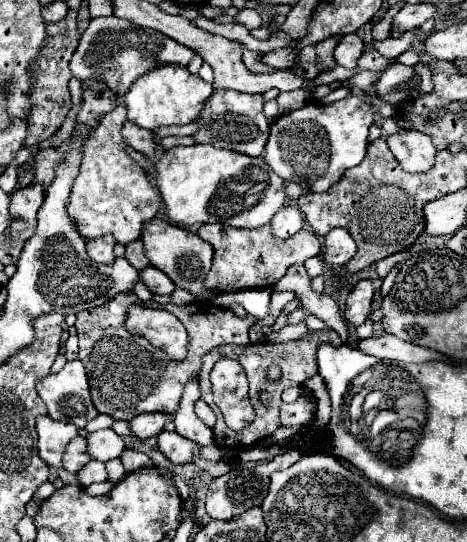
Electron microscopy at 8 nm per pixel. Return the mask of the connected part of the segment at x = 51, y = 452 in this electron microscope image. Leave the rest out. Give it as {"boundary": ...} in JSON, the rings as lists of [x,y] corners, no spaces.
{"boundary":[[[51,417],[37,419],[37,435],[39,435],[39,457],[55,469],[63,469],[63,451],[75,435],[79,435],[77,427],[71,423],[57,423]]]}

